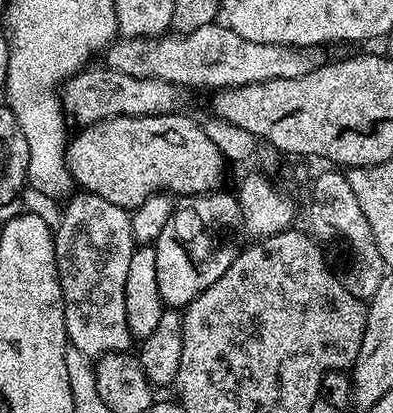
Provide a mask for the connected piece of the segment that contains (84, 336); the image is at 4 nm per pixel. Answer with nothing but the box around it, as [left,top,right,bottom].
[53,192,135,359]

